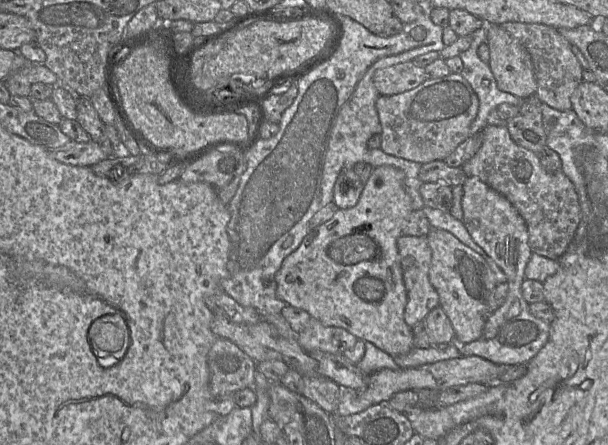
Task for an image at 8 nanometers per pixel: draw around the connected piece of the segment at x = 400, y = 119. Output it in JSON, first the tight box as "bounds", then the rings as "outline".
{"bounds":[376,73,479,164],"outline":[[[450,73],[441,78],[427,79],[416,88],[392,96],[379,96],[376,103],[381,123],[381,147],[386,154],[420,164],[445,160],[459,144],[470,136],[470,126],[479,110],[479,99],[461,74]]]}

